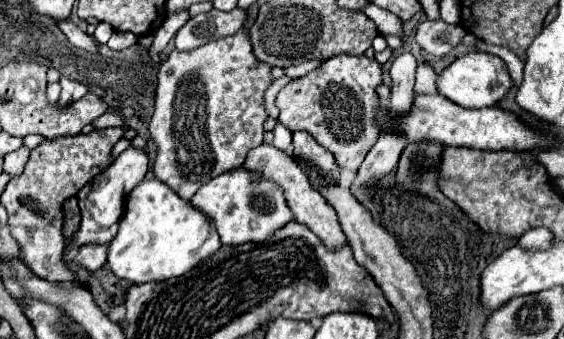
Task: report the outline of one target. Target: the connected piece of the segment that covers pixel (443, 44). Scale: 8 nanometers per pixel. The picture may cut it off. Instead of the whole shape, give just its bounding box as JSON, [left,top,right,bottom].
[417,18,467,56]

